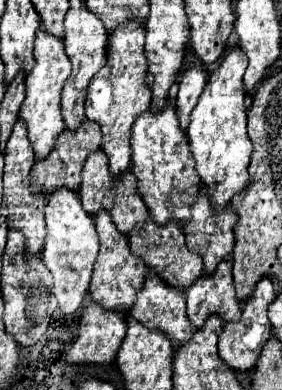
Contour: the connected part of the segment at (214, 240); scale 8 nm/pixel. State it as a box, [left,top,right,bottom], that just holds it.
[184,188,236,274]

